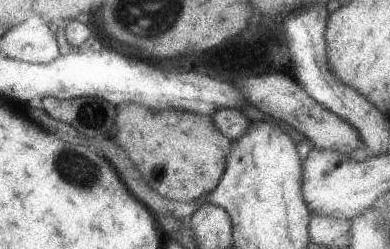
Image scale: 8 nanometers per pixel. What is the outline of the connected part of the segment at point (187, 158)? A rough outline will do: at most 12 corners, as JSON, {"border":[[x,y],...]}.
{"border":[[119,104],[115,144],[161,196],[213,190],[232,142],[209,116]]}

